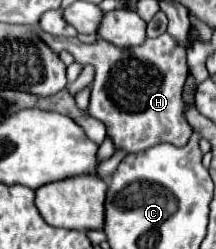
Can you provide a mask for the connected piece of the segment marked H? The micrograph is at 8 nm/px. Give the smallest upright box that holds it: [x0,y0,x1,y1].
[34,28,192,154]

